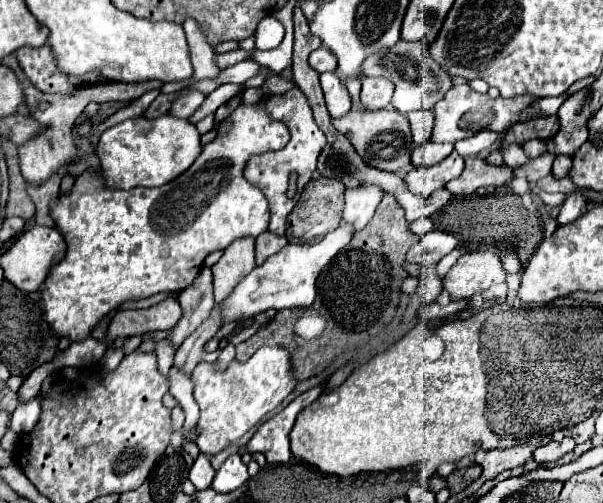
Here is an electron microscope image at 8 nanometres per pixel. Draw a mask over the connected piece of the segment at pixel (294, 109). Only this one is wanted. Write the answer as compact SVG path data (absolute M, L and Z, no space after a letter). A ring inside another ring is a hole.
M294 87L290 89L288 93L284 95L270 95L266 99L262 99L266 111L270 111L270 115L274 119L280 119L288 129L290 129L290 141L284 149L280 151L274 151L274 153L264 153L264 155L258 155L256 159L250 159L248 161L248 167L244 169L246 173L246 179L260 187L262 193L266 195L268 203L270 203L270 233L274 235L284 235L286 231L286 217L288 213L292 211L292 207L296 205L298 197L288 197L288 185L290 185L290 177L294 175L296 177L296 189L298 189L298 195L302 193L304 185L312 179L314 171L316 171L316 159L326 143L326 137L324 133L320 131L320 127L316 125L314 117L312 117L312 111L310 111L310 105L308 105L308 99L306 95Z

